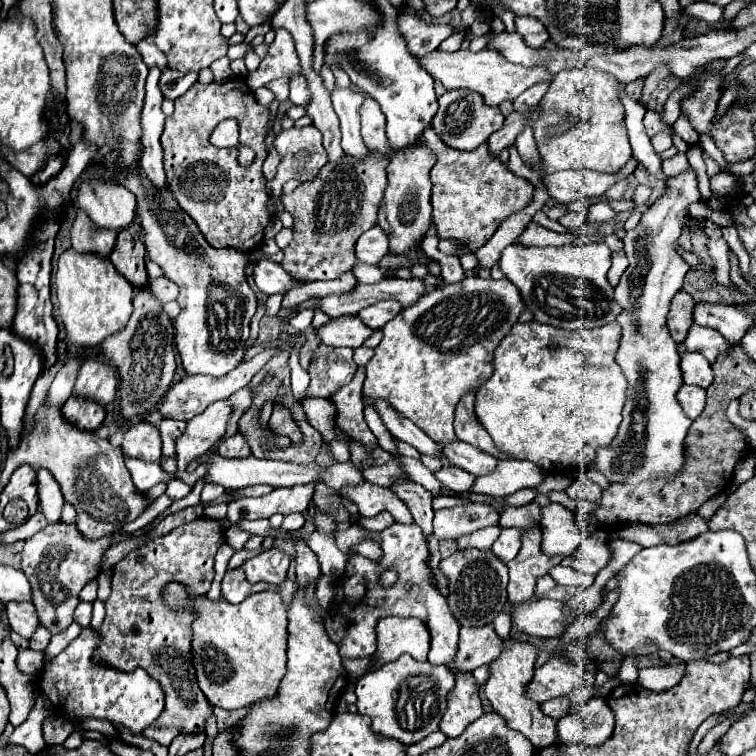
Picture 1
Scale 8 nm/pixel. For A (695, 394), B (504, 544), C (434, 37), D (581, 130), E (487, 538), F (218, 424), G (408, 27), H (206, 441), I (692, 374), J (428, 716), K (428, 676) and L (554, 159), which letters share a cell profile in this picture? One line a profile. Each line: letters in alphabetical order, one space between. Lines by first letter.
A
B
C G
D L
E
F H
I
J K

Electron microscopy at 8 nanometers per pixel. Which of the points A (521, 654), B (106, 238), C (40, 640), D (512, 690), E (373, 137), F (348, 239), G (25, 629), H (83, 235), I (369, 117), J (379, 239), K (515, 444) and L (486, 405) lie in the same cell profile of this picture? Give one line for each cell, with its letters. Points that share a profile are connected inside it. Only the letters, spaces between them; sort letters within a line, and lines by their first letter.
A D
B H
C
E I
F
G
J
K L

